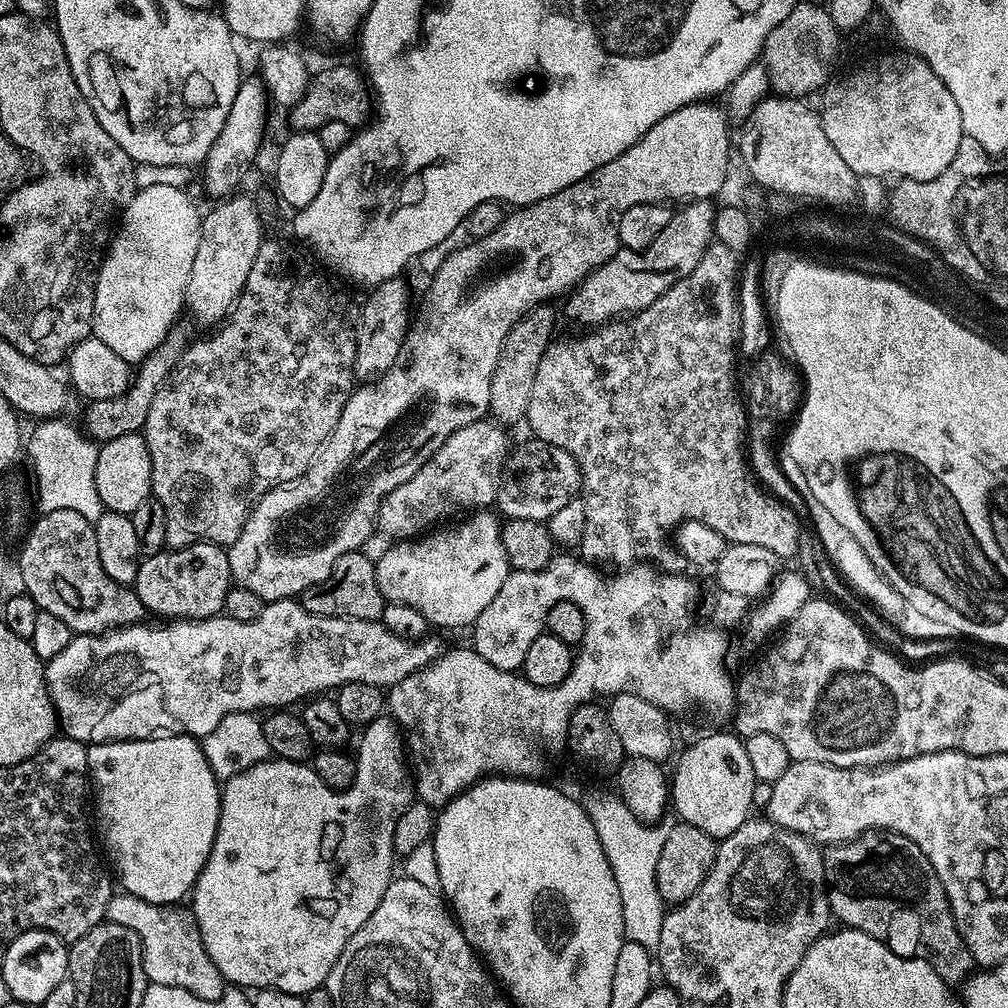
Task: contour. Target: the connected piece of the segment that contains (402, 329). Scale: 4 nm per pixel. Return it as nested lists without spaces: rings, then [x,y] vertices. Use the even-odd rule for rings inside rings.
[[[404,278],[387,280],[375,285],[372,292],[358,308],[356,325],[356,357],[352,371],[360,382],[372,382],[384,375],[388,367],[398,358],[404,347],[406,335],[410,330],[408,324],[408,284]]]

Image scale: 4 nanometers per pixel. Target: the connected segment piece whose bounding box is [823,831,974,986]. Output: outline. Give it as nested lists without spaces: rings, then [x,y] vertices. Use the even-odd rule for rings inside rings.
[[[865,832],[856,840],[825,847],[823,854],[828,906],[843,927],[870,934],[894,954],[925,960],[950,986],[963,985],[973,975],[974,961],[950,910],[946,890],[914,842],[905,836]]]

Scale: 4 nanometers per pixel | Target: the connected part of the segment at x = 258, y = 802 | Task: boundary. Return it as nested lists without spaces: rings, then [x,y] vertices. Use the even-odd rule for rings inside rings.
[[[388,714],[380,716],[374,722],[370,722],[363,729],[364,737],[360,740],[360,749],[355,749],[354,755],[356,758],[356,777],[352,783],[350,790],[337,790],[326,786],[326,782],[322,782],[322,778],[318,778],[318,774],[314,774],[314,770],[307,763],[299,760],[282,760],[279,758],[269,758],[258,762],[254,766],[250,766],[250,770],[242,770],[242,774],[233,774],[232,777],[226,781],[223,781],[222,791],[220,794],[220,813],[218,814],[218,830],[216,831],[216,837],[212,843],[212,849],[210,854],[206,858],[206,866],[202,866],[202,870],[198,874],[196,884],[191,890],[190,910],[194,914],[194,918],[198,922],[198,930],[202,934],[202,942],[206,946],[206,954],[210,954],[210,958],[214,962],[214,966],[218,966],[218,970],[224,976],[225,981],[229,985],[239,986],[244,990],[255,990],[258,988],[273,988],[274,990],[286,990],[286,994],[298,994],[304,996],[308,992],[314,991],[316,988],[325,987],[330,970],[334,966],[334,962],[338,962],[338,958],[342,954],[342,950],[346,946],[346,942],[350,942],[350,938],[354,934],[358,934],[358,930],[362,926],[362,922],[366,922],[366,918],[370,918],[370,914],[374,914],[374,910],[378,910],[378,902],[382,902],[382,894],[386,894],[389,884],[394,879],[394,873],[392,873],[392,860],[394,860],[394,853],[392,842],[394,840],[394,834],[392,833],[393,825],[398,822],[399,815],[402,814],[410,803],[414,800],[414,781],[410,775],[410,764],[406,759],[406,745],[405,737],[402,735],[401,728]]]

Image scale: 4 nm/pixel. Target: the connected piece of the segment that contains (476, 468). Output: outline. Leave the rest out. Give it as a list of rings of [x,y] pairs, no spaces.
[[[486,418],[455,431],[410,481],[383,499],[376,515],[377,531],[390,540],[413,539],[444,517],[491,507],[512,448],[505,432]]]

